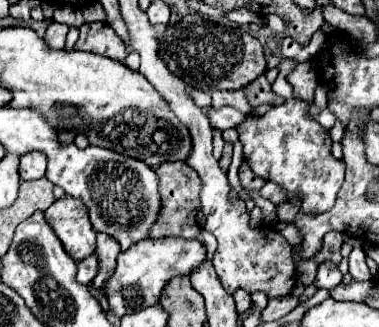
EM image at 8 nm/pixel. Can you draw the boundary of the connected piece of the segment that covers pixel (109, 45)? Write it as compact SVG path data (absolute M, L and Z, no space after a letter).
M92 22L92 24L80 26L80 38L78 38L76 50L94 52L120 62L128 54L124 40L104 22Z

